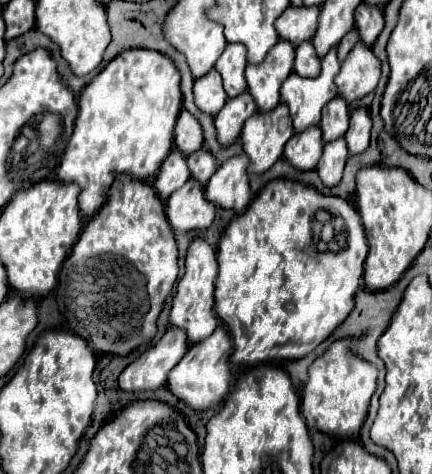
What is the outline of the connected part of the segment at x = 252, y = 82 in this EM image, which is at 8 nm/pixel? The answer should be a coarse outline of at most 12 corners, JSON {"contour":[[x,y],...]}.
{"contour":[[279,40],[261,64],[247,64],[247,88],[261,112],[281,102],[295,46]]}

